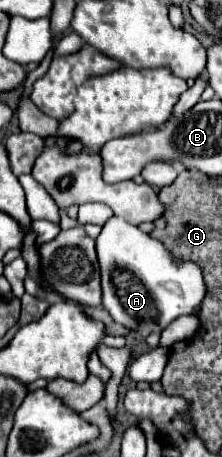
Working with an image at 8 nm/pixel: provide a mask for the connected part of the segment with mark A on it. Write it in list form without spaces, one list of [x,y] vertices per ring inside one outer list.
[[[113,216],[97,238],[97,256],[101,268],[103,308],[113,322],[147,338],[151,332],[163,332],[179,316],[197,314],[205,298],[205,280],[199,264],[179,262],[167,254],[157,240],[129,224],[125,218]]]

